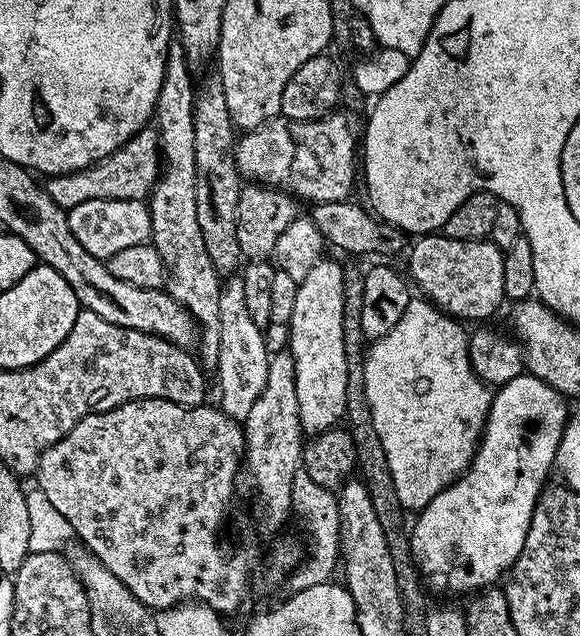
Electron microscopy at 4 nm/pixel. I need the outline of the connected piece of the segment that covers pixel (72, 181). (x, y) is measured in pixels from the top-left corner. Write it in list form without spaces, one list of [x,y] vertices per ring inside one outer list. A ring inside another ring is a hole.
[[[144,128],[134,134],[121,148],[117,148],[108,158],[68,174],[56,174],[48,177],[45,189],[62,210],[77,208],[85,200],[133,200],[146,199],[151,189],[159,181],[161,173],[161,149],[156,131]]]

